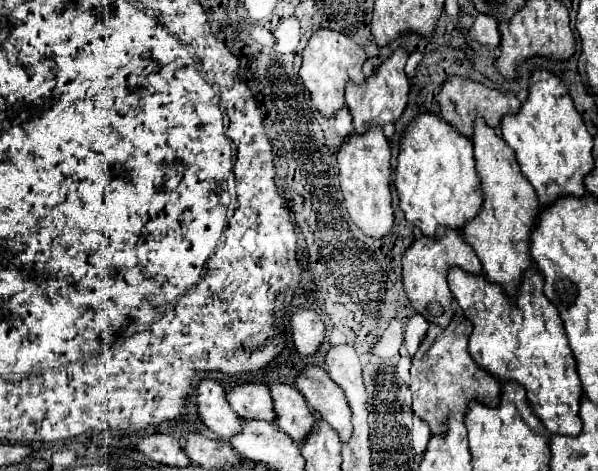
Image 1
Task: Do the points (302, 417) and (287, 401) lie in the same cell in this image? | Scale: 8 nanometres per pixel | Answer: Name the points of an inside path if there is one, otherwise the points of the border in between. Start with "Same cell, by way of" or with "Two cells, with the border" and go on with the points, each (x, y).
Same cell, by way of (292, 410)

